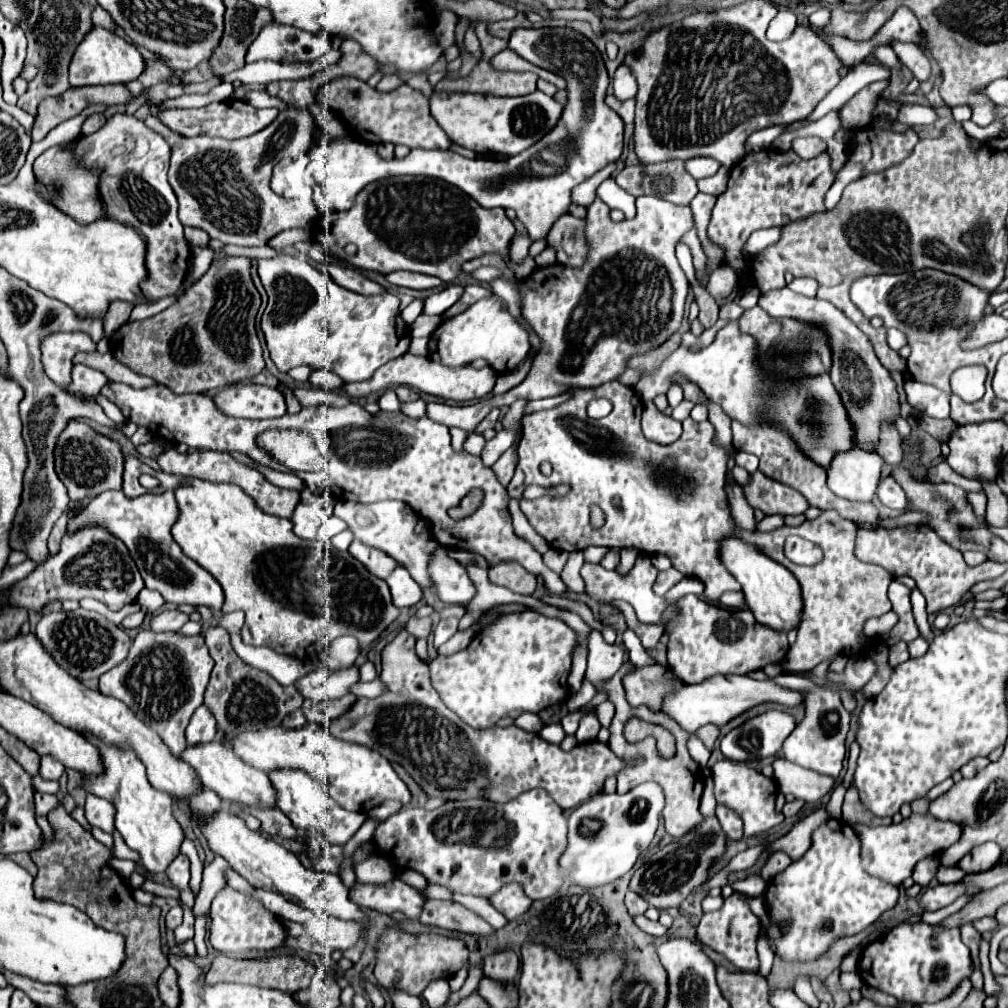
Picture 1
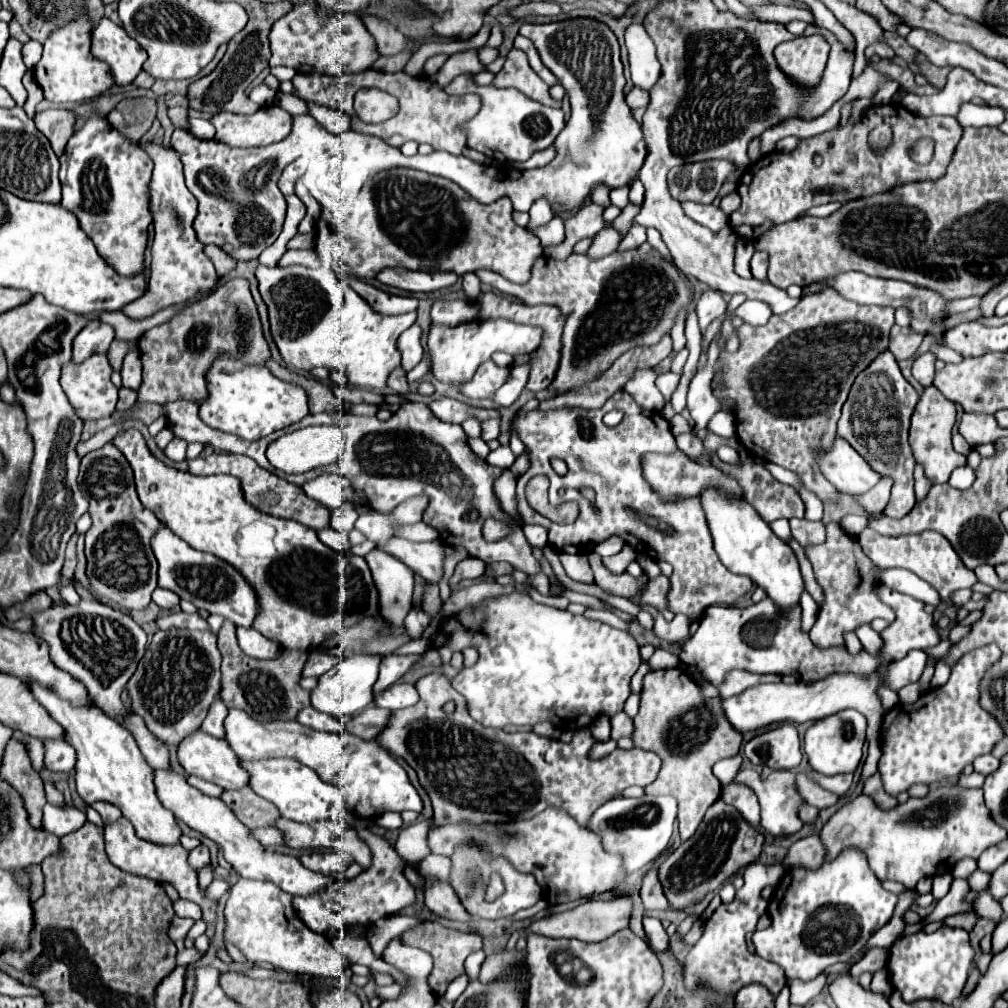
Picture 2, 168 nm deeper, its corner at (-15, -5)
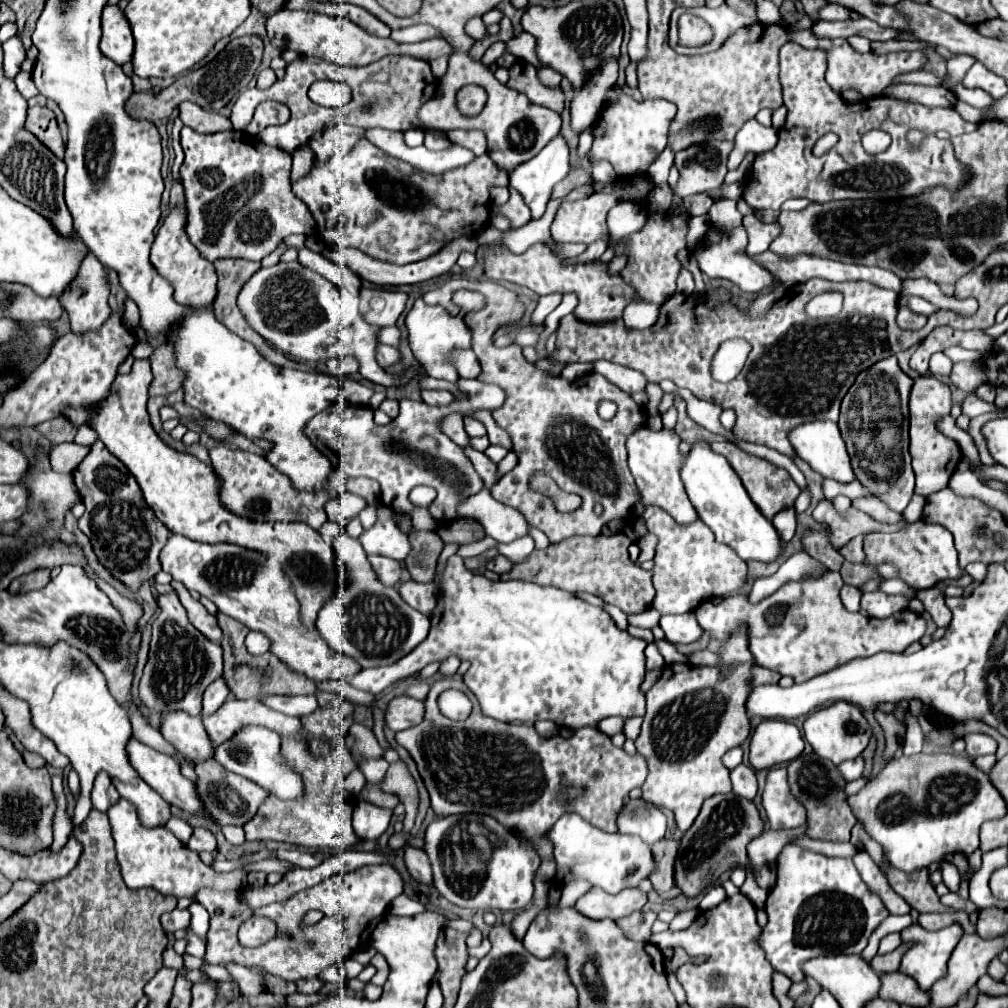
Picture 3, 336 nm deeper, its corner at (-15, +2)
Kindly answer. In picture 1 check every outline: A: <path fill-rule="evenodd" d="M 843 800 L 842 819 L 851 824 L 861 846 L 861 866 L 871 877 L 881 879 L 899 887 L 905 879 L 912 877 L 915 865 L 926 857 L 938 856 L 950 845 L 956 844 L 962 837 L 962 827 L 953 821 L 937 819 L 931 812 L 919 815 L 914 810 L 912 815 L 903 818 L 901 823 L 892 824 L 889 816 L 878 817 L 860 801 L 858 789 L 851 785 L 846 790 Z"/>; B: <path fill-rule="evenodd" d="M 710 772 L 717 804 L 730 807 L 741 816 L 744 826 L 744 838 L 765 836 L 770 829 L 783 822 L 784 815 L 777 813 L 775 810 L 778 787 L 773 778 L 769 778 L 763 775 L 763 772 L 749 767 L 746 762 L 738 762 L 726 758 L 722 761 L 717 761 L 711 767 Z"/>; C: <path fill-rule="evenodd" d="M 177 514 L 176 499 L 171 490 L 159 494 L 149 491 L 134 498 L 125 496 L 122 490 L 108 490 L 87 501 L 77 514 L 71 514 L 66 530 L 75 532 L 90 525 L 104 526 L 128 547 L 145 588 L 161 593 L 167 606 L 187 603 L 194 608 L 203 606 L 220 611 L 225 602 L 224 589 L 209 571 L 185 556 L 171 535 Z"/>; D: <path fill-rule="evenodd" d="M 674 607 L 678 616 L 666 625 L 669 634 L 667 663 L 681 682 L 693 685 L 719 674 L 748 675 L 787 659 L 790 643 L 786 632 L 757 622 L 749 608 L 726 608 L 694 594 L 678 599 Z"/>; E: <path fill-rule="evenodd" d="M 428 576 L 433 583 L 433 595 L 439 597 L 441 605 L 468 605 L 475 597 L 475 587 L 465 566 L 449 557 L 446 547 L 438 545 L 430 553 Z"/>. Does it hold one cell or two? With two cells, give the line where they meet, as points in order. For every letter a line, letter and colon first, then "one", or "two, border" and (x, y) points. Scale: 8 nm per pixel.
A: two, border (891, 824), (868, 826), (864, 823), (853, 823), (851, 825)
B: one
C: one
D: one
E: one

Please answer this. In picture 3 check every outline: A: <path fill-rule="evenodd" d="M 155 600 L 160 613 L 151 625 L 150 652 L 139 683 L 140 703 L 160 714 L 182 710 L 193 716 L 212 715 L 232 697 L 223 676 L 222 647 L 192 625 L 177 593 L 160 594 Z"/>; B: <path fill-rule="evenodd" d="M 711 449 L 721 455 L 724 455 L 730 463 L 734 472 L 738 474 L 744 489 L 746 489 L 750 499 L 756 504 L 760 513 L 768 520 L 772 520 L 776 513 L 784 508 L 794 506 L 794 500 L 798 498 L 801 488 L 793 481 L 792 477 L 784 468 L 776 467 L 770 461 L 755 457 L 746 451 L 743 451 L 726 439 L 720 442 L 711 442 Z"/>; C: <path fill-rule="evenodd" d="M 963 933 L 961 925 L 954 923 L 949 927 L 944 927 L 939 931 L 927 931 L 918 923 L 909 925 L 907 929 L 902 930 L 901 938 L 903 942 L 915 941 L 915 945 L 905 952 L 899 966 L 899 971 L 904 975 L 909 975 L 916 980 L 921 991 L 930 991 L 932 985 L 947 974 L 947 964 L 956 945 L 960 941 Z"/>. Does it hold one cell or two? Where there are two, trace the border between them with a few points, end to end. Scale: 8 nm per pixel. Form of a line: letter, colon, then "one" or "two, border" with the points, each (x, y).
A: two, border (222, 676), (218, 676), (203, 691), (201, 715)
B: one
C: one

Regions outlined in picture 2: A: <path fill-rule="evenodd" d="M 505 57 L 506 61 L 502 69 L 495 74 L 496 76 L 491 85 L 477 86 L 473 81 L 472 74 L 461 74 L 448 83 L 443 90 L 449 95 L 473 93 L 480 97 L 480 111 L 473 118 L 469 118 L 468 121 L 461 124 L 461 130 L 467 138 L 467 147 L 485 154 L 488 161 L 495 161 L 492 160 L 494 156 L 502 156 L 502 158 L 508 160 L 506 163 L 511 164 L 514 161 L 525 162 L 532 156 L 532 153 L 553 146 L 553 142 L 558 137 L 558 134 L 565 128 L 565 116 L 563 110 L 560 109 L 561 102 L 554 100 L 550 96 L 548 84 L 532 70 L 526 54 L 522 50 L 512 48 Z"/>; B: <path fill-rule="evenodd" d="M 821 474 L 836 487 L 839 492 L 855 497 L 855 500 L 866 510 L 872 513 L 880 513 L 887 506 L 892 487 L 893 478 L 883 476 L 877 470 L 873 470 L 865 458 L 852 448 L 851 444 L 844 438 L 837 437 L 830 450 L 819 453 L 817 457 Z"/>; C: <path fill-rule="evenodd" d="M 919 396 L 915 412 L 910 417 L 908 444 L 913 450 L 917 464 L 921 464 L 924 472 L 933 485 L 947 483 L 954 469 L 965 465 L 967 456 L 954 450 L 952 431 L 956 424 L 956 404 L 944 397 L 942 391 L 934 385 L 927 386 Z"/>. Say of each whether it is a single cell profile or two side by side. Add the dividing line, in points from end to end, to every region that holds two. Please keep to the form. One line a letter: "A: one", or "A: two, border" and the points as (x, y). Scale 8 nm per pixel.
A: two, border (490, 85), (496, 87), (515, 87), (540, 103), (559, 108)
B: two, border (884, 476), (866, 493), (855, 497)
C: one

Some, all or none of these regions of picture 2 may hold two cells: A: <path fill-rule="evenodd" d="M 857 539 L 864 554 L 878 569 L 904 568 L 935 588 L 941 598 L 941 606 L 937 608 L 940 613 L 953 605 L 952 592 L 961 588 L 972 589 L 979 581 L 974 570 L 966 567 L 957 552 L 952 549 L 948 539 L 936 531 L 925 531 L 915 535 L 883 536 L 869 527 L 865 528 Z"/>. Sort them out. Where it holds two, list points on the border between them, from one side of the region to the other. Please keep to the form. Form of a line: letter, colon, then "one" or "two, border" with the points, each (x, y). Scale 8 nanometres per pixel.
A: one

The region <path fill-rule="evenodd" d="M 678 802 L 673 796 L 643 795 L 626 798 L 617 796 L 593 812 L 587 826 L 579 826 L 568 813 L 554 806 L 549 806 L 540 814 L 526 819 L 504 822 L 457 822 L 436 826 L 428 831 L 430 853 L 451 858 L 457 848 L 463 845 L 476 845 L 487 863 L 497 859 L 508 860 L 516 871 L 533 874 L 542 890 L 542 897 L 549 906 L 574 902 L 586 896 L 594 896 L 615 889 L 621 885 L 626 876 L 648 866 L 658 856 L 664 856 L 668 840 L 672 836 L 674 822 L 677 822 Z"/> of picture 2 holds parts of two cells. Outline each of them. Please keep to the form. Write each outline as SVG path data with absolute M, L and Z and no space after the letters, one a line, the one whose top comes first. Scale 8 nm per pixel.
M620 795L604 803L604 805L599 806L587 822L586 829L601 838L602 847L608 851L609 854L621 856L623 873L625 873L626 877L630 876L632 872L640 870L640 868L645 868L644 866L648 866L648 864L650 864L652 860L656 860L658 856L664 856L664 854L666 854L665 850L668 846L668 840L670 840L670 836L672 836L674 822L677 822L677 814L678 802L673 796L643 795L639 798L626 798Z
M549 806L540 814L526 819L504 822L457 822L443 826L436 826L428 831L428 846L430 853L451 858L457 848L463 845L476 845L480 849L482 857L487 863L491 863L497 859L508 860L516 871L526 874L533 874L542 890L542 897L549 906L554 904L566 904L574 902L586 896L594 896L615 889L617 885L621 885L625 881L625 873L623 873L621 856L609 854L604 850L601 838L586 827L579 826L578 822L568 813L564 813L554 806Z

